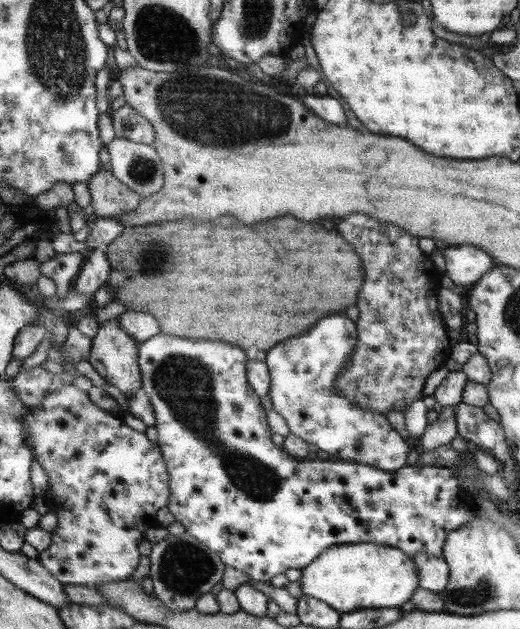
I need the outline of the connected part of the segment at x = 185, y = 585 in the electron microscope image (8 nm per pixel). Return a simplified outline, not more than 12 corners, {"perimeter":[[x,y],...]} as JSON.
{"perimeter":[[186,532],[154,544],[153,594],[168,612],[194,609],[226,567]]}

